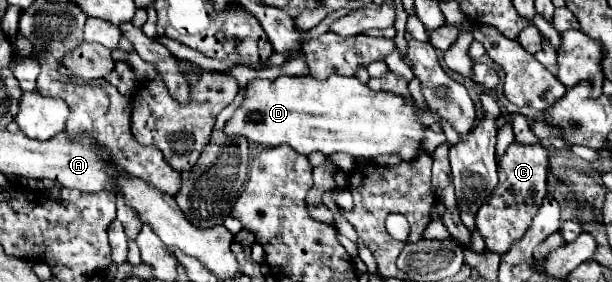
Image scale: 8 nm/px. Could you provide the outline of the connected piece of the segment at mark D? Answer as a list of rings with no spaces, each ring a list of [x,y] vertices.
[[[310,75],[274,81],[252,79],[244,91],[242,105],[224,125],[224,133],[230,137],[242,135],[264,147],[290,145],[302,155],[322,151],[374,159],[384,153],[398,153],[404,161],[412,161],[422,151],[422,123],[414,103],[404,103],[400,95],[388,91],[372,91],[356,77],[332,75],[326,81],[316,81]]]

